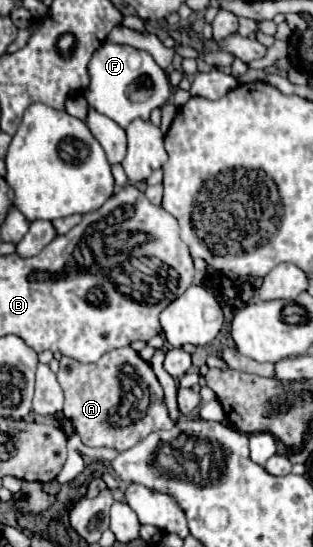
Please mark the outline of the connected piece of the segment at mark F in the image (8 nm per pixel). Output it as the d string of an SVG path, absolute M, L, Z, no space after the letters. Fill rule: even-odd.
M105 41L89 59L87 71L91 77L91 83L85 91L85 99L89 101L95 111L101 115L107 115L111 121L119 123L119 127L127 127L133 119L149 119L151 111L157 107L163 107L171 95L169 79L165 71L153 61L153 57L141 49L129 47L129 45L115 45ZM147 77L151 85L139 87L139 79Z

